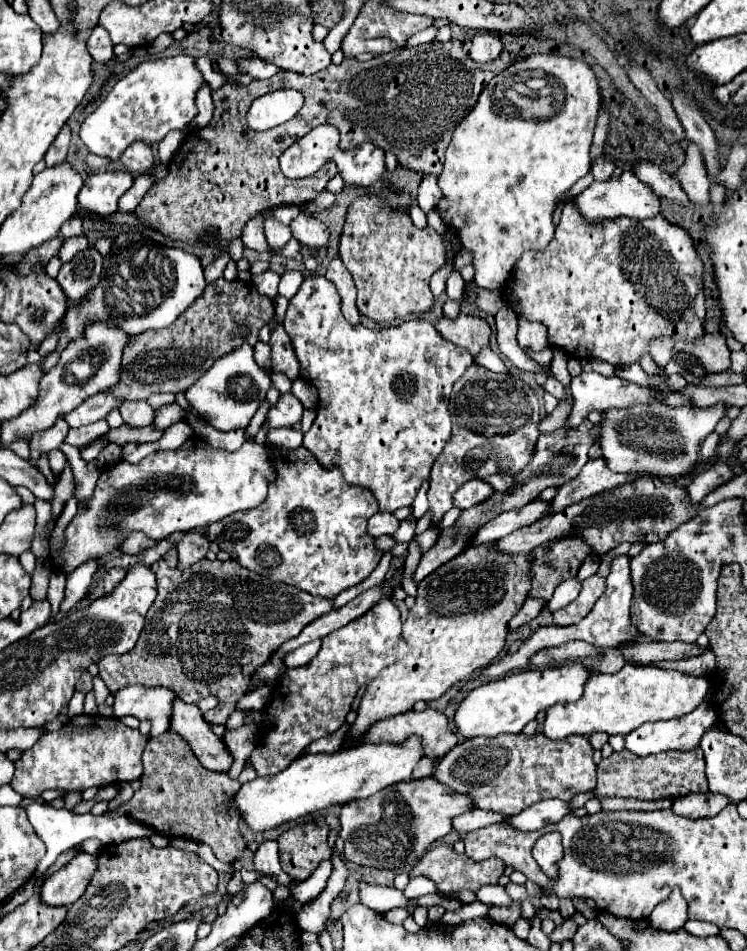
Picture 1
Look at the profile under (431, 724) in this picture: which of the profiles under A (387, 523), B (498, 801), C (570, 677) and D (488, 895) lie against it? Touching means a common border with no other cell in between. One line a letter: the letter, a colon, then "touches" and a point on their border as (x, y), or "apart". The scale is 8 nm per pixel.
A: apart
B: touches (447, 752)
C: touches (454, 727)
D: apart

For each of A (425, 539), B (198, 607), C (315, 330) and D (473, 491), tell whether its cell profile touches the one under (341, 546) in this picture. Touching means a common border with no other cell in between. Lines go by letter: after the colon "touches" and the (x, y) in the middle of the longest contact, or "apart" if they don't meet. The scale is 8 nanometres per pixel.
A: apart
B: touches (280, 581)
C: touches (342, 475)
D: apart

